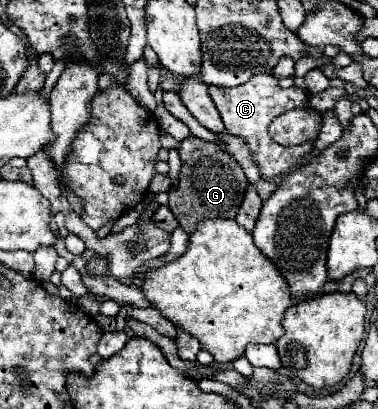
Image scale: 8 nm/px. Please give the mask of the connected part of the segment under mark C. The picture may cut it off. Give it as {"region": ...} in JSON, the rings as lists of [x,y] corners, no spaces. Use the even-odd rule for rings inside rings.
{"region":[[[268,73],[268,75],[254,75],[248,83],[240,85],[240,87],[232,87],[232,89],[210,87],[210,97],[212,97],[212,101],[214,101],[222,121],[226,125],[226,133],[246,139],[246,143],[248,143],[248,147],[260,167],[262,177],[274,179],[274,177],[286,175],[294,169],[294,165],[296,167],[302,165],[306,155],[312,153],[312,149],[314,149],[312,141],[302,143],[300,147],[282,147],[276,141],[272,141],[272,137],[268,137],[268,125],[272,123],[272,119],[276,115],[282,115],[284,111],[290,111],[296,107],[304,107],[306,99],[308,99],[306,91],[302,91],[298,87],[282,89],[278,85],[278,79]]]}

